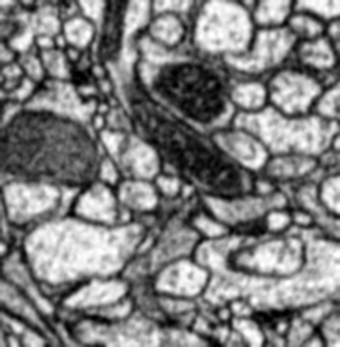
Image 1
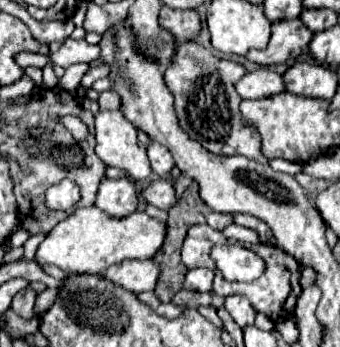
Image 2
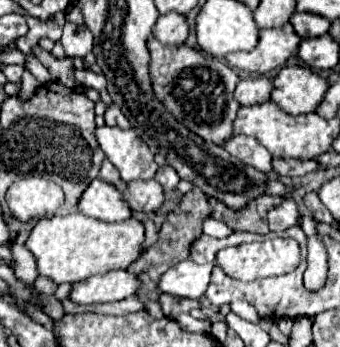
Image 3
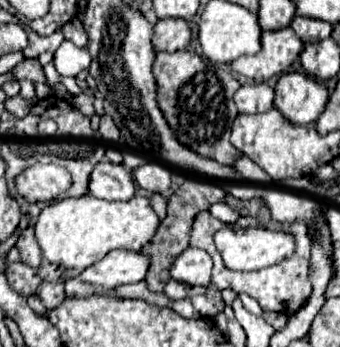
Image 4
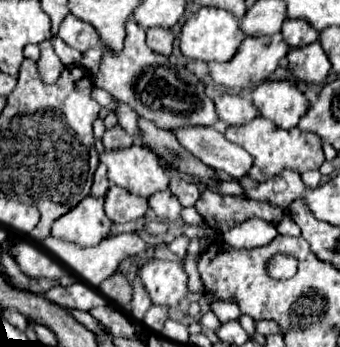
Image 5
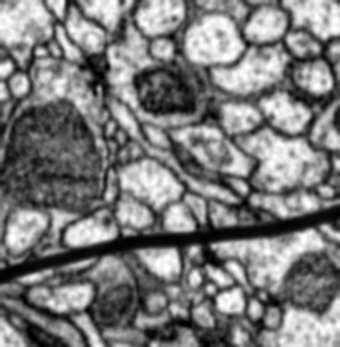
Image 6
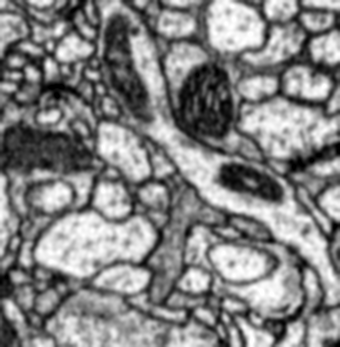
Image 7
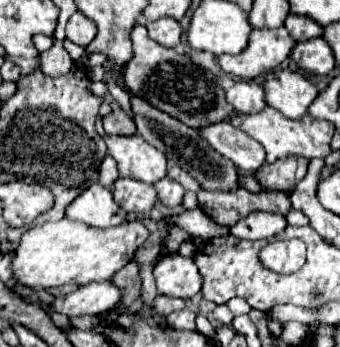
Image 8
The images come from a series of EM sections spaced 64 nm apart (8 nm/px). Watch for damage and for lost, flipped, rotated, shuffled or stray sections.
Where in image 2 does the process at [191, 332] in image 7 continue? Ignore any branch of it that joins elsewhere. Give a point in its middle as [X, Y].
[102, 338]

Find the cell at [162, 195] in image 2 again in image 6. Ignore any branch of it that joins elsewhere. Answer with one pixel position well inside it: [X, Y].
[129, 213]

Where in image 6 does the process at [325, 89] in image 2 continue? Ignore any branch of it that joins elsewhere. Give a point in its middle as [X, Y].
[284, 112]

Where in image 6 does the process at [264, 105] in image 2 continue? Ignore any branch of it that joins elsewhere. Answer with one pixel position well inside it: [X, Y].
[283, 163]

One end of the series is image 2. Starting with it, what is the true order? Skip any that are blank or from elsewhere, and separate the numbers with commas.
2, 7, 4, 3, 1, 8, 5, 6

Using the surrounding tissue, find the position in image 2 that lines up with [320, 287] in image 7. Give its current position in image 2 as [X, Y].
[320, 287]

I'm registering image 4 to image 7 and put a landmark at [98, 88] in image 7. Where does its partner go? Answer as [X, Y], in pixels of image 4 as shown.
[95, 102]

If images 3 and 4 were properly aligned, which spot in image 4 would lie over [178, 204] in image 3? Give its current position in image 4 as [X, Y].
[182, 186]

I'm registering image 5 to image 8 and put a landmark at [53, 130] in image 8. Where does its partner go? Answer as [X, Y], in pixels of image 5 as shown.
[45, 141]

